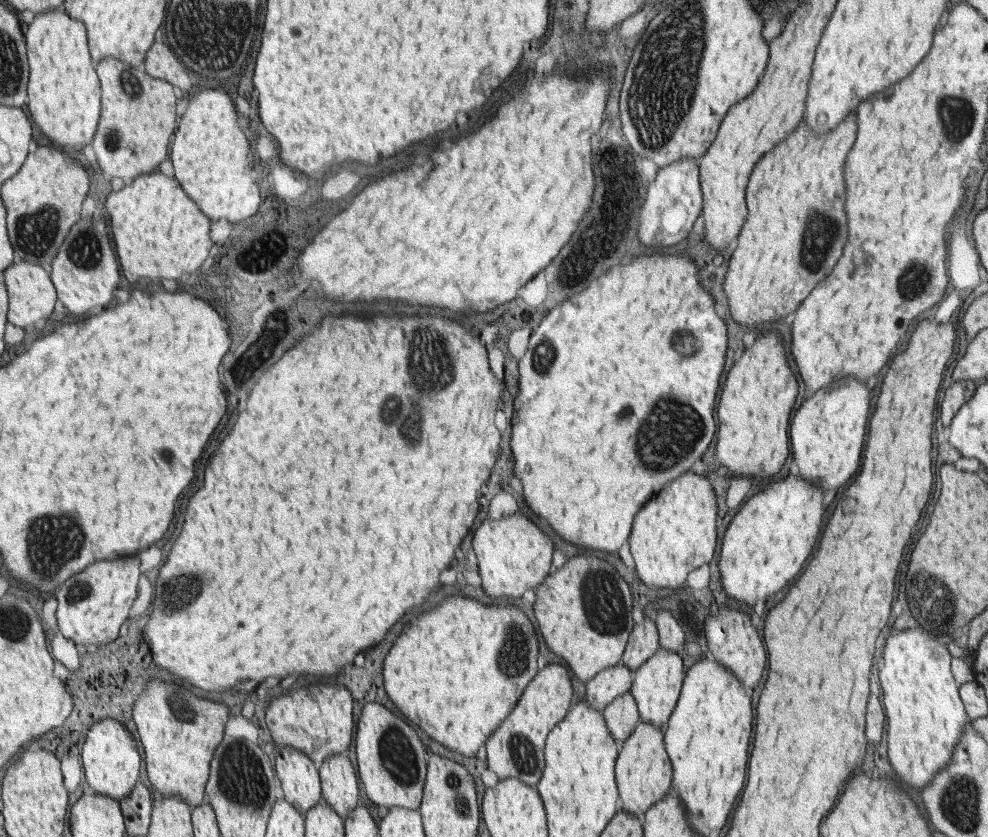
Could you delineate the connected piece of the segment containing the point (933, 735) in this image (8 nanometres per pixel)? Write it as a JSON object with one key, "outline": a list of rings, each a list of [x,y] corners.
{"outline":[[[922,628],[902,630],[892,634],[884,646],[882,664],[878,673],[884,695],[888,730],[888,758],[896,778],[908,788],[922,788],[952,760],[952,752],[964,734],[966,722],[970,720],[959,695],[960,685],[956,683],[950,669],[952,656],[948,652],[948,638],[928,634]]]}

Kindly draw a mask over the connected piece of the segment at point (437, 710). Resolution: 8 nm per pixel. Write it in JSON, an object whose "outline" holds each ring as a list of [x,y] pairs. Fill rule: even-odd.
{"outline":[[[446,595],[436,608],[422,612],[414,622],[404,626],[384,660],[384,686],[400,714],[418,724],[417,728],[454,752],[472,757],[511,716],[524,688],[538,674],[538,648],[536,628],[522,610],[501,602],[484,604],[473,597]]]}

